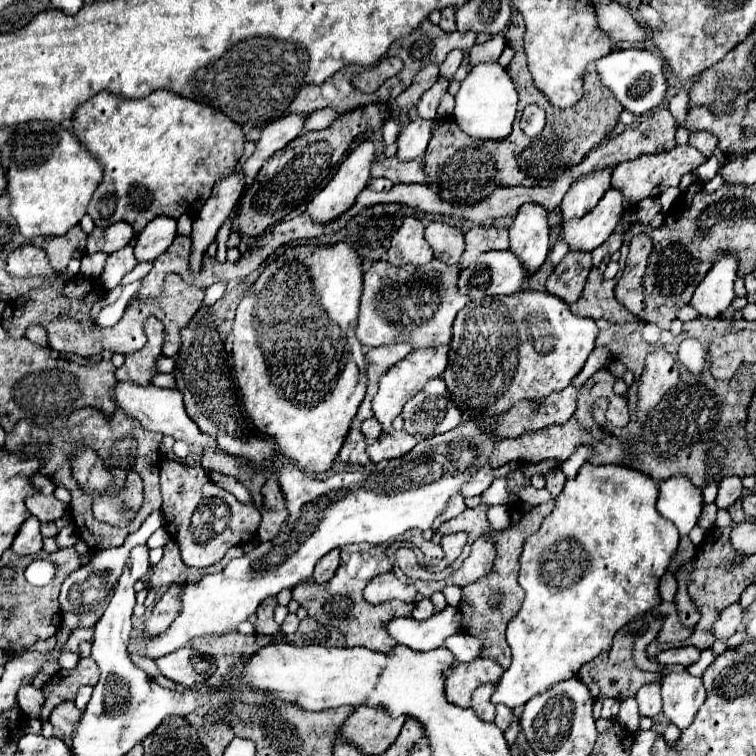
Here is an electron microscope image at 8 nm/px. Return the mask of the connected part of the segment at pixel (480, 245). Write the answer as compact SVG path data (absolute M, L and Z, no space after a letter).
M475 226L465 232L465 252L459 260L461 268L467 268L479 254L489 250L509 250L505 226Z

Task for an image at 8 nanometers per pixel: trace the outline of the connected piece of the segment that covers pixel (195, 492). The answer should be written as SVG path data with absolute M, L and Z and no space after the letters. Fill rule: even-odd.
M175 460L161 462L161 494L163 494L163 518L165 528L179 544L181 558L187 566L207 568L219 562L231 546L239 546L255 538L257 526L261 522L261 512L257 508L249 508L217 484L213 484L201 466L183 466ZM213 500L221 500L223 504L207 504Z

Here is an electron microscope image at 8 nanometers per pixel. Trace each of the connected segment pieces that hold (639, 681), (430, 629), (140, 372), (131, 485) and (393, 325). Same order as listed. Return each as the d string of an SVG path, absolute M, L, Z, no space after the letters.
M629 624L629 626L623 628L623 630L619 630L617 636L615 636L615 640L613 640L611 650L599 654L595 660L591 660L591 662L587 662L585 666L581 666L581 670L579 670L579 674L577 674L577 678L579 678L581 682L593 680L593 682L597 684L597 698L599 698L599 700L605 700L605 698L625 700L625 698L635 696L641 686L649 684L649 682L657 682L657 684L659 684L659 682L663 680L661 674L643 672L643 670L639 670L639 668L635 666L635 662L633 662L633 644L635 644L635 638L637 638L639 632L631 632L631 626L633 626L633 624Z
M455 606L433 614L431 618L419 622L415 618L393 618L387 632L399 642L417 652L427 652L441 648L445 638L463 630L463 614Z
M149 318L145 322L145 328L147 328L147 344L141 348L141 352L125 356L125 364L115 372L118 381L132 381L141 386L150 384L151 376L157 370L155 358L161 356L163 324L157 318Z
M134 470L127 473L125 490L117 496L97 496L93 502L93 516L101 522L113 526L127 526L127 522L137 514L143 502L141 476Z
M433 258L425 266L393 266L385 260L373 262L365 272L365 288L359 308L357 340L363 346L383 346L407 342L413 348L441 346L451 340L451 326L457 312L471 300L461 294L457 280L461 268Z

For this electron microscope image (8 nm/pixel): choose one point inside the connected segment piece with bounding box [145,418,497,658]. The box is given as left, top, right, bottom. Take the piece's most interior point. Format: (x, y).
(375, 504)

